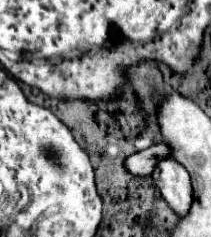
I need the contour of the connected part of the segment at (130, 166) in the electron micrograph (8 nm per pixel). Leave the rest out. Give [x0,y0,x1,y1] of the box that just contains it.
[124,143,172,177]

